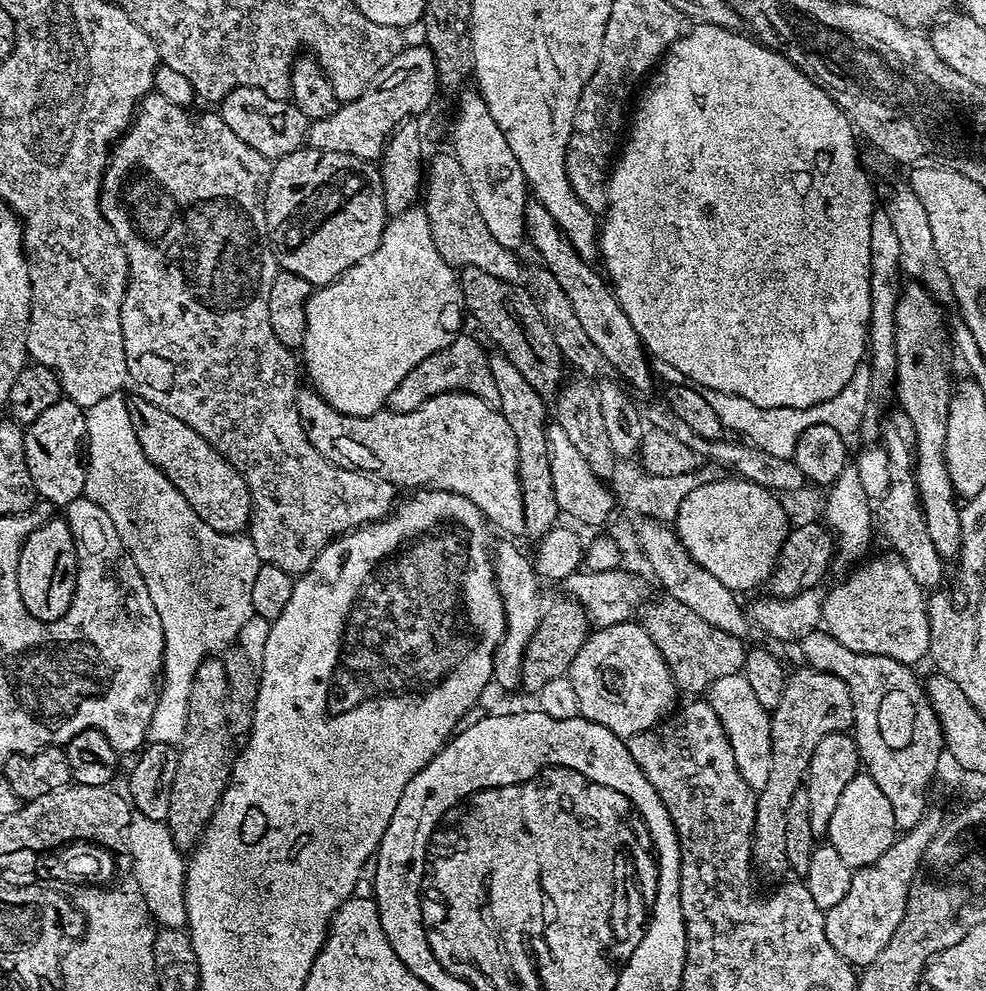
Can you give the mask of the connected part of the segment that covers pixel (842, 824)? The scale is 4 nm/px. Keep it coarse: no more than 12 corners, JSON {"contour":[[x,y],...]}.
{"contour":[[857,774],[828,827],[855,870],[897,838],[894,810],[871,776]]}

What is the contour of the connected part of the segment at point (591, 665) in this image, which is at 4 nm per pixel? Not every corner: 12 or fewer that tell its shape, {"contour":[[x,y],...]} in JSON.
{"contour":[[643,623],[595,629],[566,673],[621,738],[678,697]]}

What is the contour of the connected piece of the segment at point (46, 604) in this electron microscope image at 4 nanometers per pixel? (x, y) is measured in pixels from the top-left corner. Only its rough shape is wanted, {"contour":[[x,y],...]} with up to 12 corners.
{"contour":[[65,517],[25,538],[18,592],[39,621],[73,601],[77,550]]}

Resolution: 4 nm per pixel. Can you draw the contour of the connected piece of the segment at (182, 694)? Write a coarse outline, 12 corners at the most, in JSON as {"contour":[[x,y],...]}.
{"contour":[[117,394],[86,409],[84,496],[131,552],[164,662],[148,744],[179,745],[209,655],[182,518]]}

